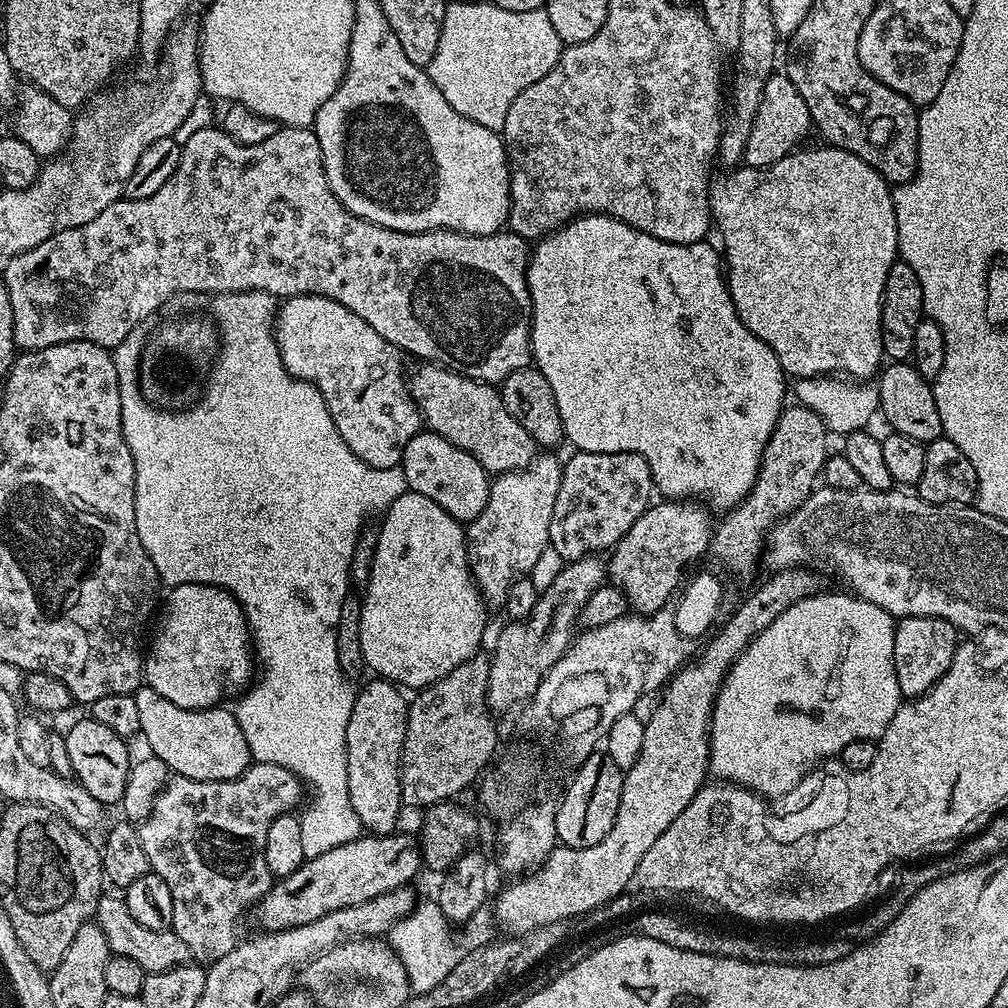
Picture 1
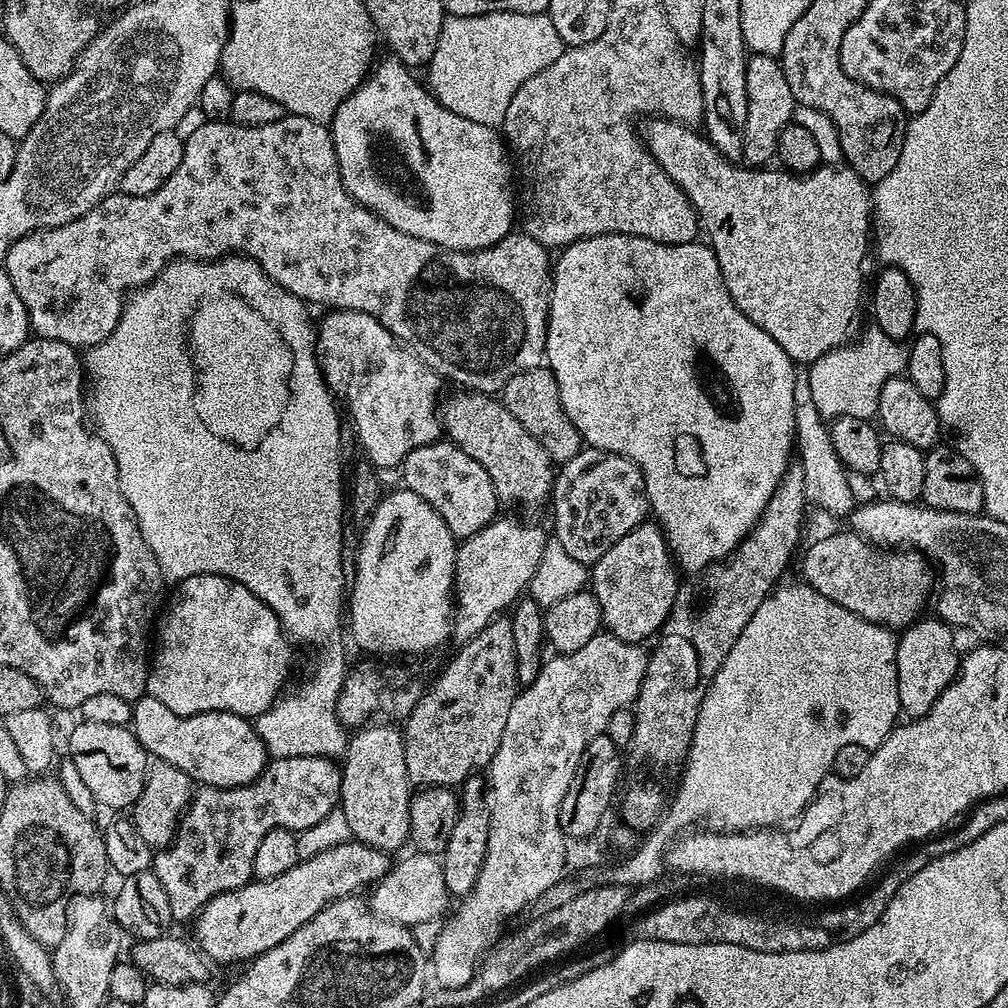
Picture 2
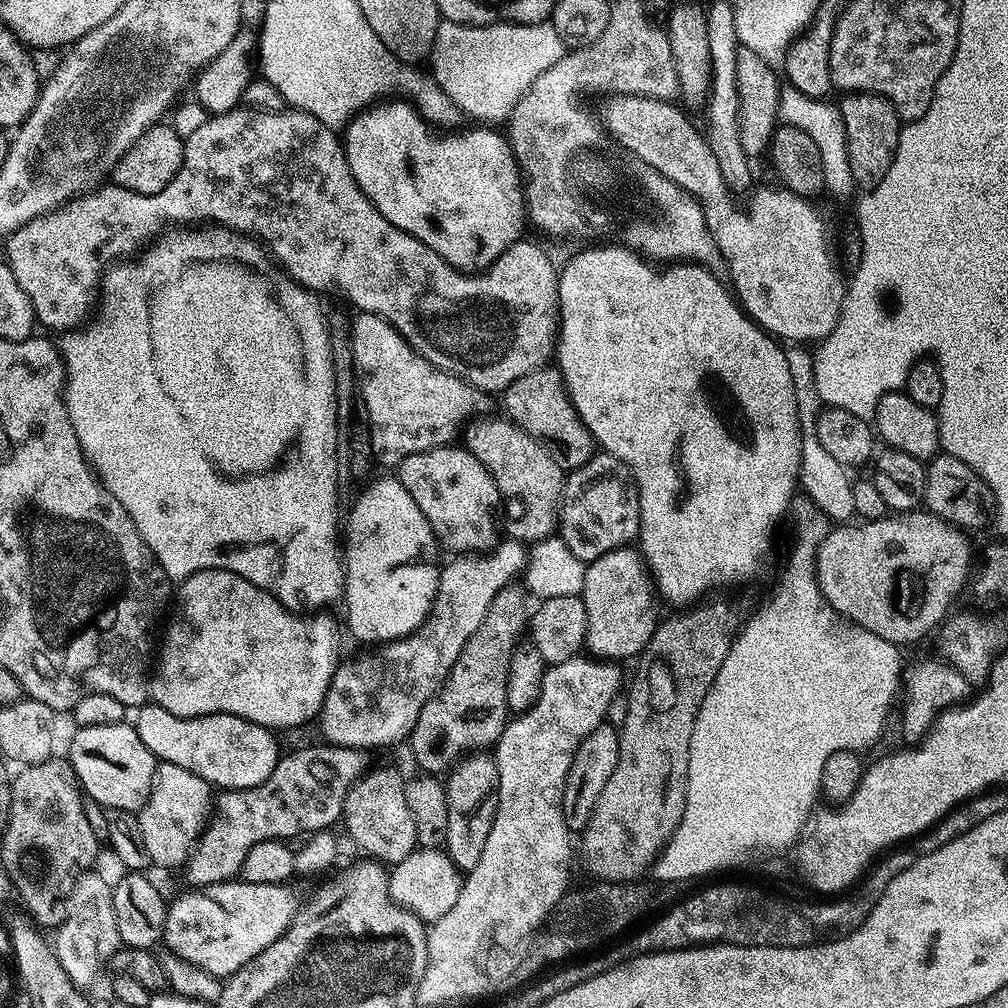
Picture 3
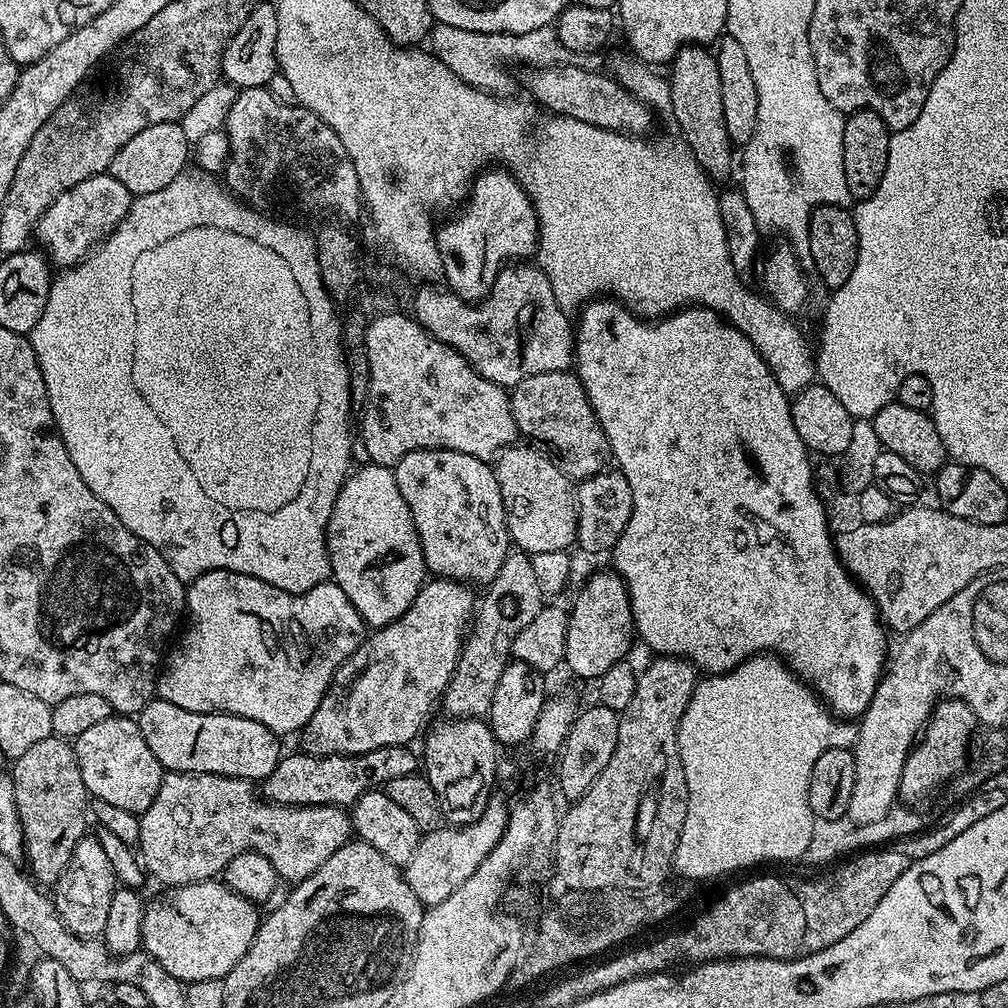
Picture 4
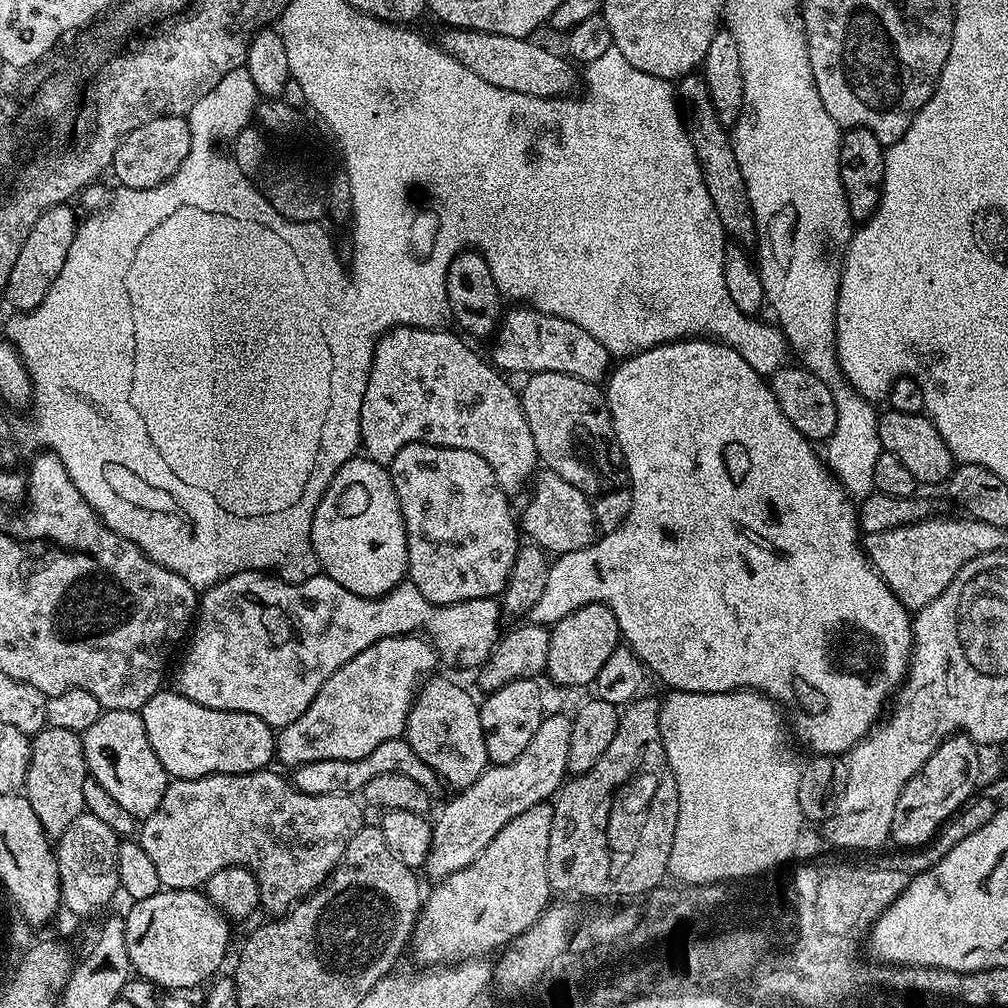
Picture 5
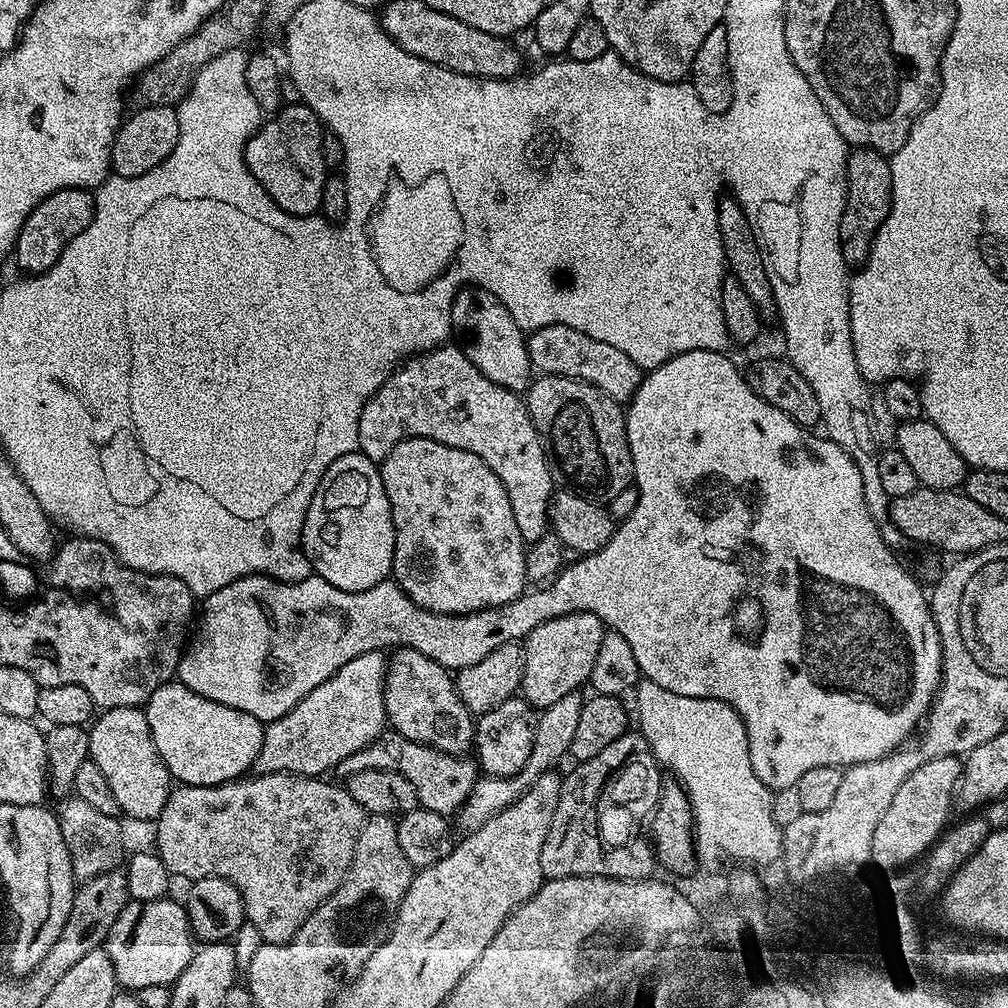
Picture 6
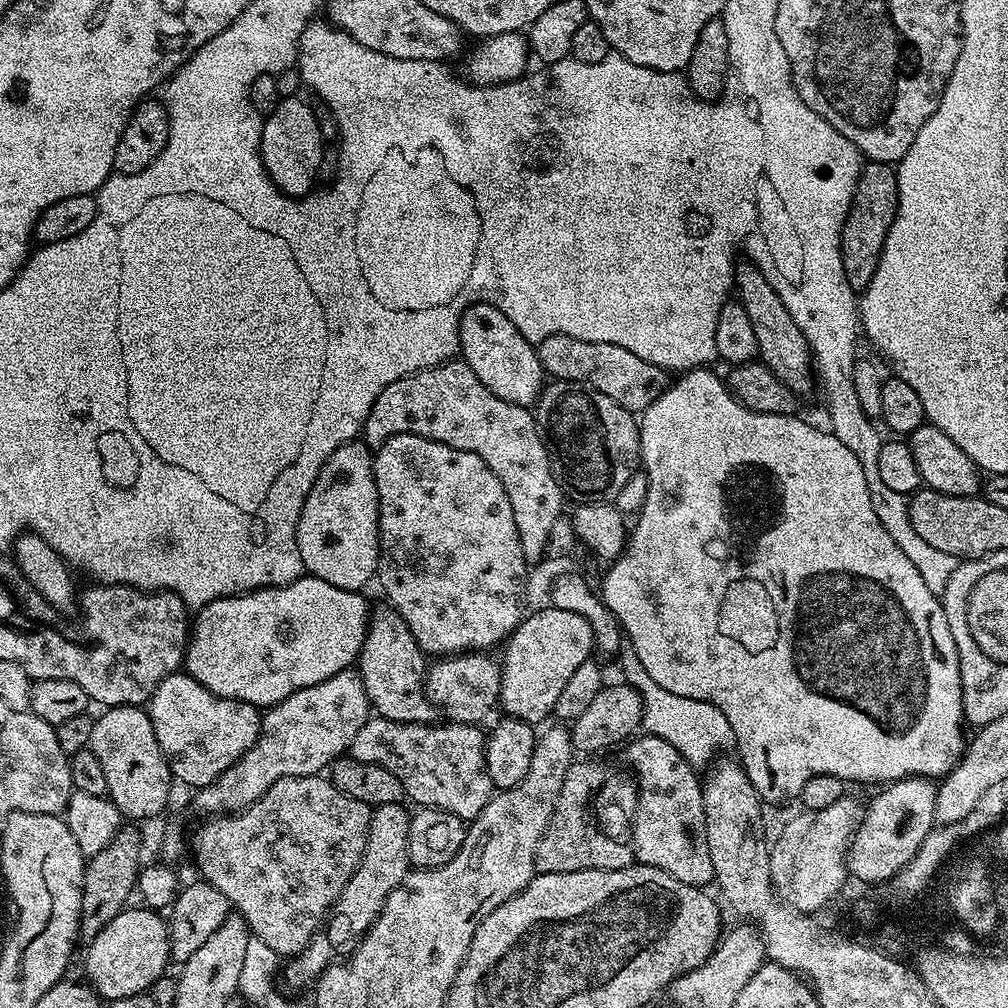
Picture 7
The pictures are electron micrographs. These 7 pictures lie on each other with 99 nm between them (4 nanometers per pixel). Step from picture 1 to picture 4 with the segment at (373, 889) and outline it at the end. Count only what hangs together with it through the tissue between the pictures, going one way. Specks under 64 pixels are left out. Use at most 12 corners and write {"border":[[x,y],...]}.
{"border":[[219,879],[148,900],[140,943],[185,985],[223,981],[260,928]]}

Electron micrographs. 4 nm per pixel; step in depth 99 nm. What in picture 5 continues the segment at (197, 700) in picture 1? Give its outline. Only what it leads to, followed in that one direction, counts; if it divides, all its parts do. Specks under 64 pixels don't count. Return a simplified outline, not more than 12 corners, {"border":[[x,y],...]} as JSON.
{"border":[[203,589],[174,688],[279,730],[382,638],[479,669],[499,599]]}

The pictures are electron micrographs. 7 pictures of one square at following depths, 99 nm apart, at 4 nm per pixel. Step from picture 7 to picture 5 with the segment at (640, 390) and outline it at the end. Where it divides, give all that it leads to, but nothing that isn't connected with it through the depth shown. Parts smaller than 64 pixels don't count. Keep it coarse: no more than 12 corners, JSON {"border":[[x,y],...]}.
{"border":[[512,306],[491,363],[600,382],[606,346],[566,318]]}

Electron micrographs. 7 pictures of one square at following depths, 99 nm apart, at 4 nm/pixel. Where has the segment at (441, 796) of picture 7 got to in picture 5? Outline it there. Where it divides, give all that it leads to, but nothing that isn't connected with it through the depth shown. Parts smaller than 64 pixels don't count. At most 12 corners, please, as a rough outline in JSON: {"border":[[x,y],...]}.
{"border":[[404,738],[366,758],[299,764],[294,787],[306,794],[360,794],[370,778],[414,778],[429,797],[440,775]]}

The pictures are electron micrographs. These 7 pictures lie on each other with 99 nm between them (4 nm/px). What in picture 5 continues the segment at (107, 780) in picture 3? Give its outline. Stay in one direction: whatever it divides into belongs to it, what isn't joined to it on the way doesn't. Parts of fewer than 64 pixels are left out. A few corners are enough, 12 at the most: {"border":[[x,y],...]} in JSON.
{"border":[[139,712],[82,733],[88,774],[122,810],[158,810],[170,777]]}

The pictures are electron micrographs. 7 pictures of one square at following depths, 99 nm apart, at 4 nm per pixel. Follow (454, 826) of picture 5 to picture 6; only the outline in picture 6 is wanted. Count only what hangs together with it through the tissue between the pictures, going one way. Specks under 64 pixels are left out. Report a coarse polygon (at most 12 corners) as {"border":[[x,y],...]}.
{"border":[[585,697],[539,713],[518,775],[477,779],[458,813],[464,830],[513,804],[574,742]]}

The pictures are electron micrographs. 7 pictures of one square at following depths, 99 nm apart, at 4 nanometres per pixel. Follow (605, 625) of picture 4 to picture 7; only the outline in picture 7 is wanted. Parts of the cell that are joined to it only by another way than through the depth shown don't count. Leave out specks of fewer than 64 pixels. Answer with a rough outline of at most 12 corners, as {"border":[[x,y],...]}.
{"border":[[545,606],[502,648],[499,707],[551,717],[593,655],[590,622]]}

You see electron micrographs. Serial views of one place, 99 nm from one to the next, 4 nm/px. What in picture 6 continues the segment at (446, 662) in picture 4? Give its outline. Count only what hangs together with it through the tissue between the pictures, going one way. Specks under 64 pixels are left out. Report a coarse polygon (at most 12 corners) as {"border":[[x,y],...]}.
{"border":[[383,651],[267,721],[257,773],[323,777],[385,731]]}

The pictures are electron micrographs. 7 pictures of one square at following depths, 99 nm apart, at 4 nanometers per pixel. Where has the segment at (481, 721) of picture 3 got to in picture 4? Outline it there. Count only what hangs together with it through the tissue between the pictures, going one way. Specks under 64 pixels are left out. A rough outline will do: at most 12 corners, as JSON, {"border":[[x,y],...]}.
{"border":[[509,551],[479,597],[442,697],[484,718],[514,638],[546,597],[527,552]]}

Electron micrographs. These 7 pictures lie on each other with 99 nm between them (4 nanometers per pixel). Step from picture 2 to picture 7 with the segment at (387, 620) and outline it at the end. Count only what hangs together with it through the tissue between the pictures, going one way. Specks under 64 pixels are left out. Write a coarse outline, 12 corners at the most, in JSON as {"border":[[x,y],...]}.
{"border":[[374,456],[322,466],[298,518],[307,575],[367,589],[380,567]]}

